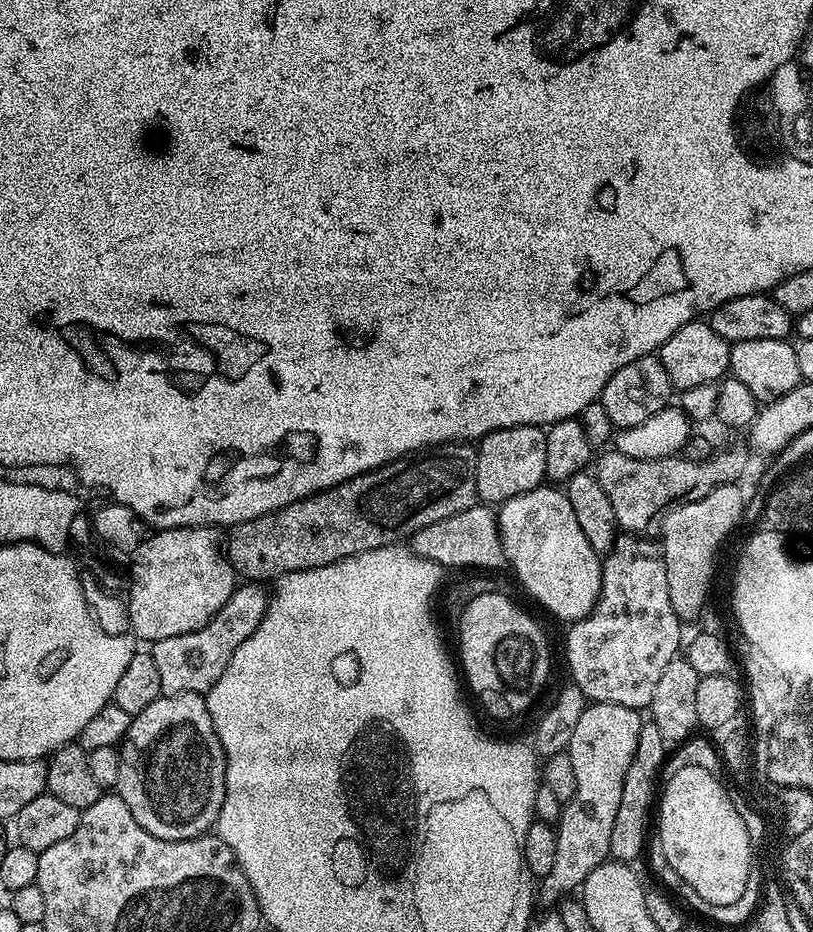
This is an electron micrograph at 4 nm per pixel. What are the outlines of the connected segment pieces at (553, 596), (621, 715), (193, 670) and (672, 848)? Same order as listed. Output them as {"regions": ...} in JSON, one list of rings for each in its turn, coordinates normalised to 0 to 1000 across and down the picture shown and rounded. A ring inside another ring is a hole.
{"regions":[[[[665,521],[647,530],[637,530],[627,534],[613,545],[615,563],[615,580],[620,587],[620,600],[624,608],[635,613],[640,627],[670,652],[680,657],[689,665],[707,667],[715,665],[728,656],[738,639],[739,598],[721,582],[721,573],[716,573],[716,564],[711,564],[711,556],[706,556],[706,547],[701,543],[697,531],[684,521]]],[[[724,754],[718,761],[706,788],[701,788],[699,812],[706,821],[706,836],[711,843],[706,856],[691,867],[684,898],[686,917],[681,933],[667,941],[664,966],[683,971],[717,950],[718,944],[750,918],[750,894],[755,891],[755,877],[760,873],[760,861],[765,861],[765,839],[770,839],[770,826],[780,818],[785,805],[785,788],[790,776],[788,765],[781,760],[759,755]]],[[[300,624],[263,659],[263,663],[253,672],[248,672],[242,678],[224,680],[214,685],[199,685],[186,692],[185,698],[189,706],[189,715],[194,715],[194,723],[199,731],[199,744],[203,747],[214,745],[229,745],[244,742],[253,745],[266,735],[268,727],[278,719],[283,706],[317,676],[317,672],[325,662],[325,653],[330,651],[331,641],[319,626]]],[[[845,822],[835,826],[829,835],[820,837],[809,854],[809,909],[819,918],[819,925],[844,947],[856,948],[855,953],[861,953],[871,966],[886,966],[886,970],[895,970],[895,966],[905,966],[905,961],[910,961],[910,953],[915,953],[915,936],[920,936],[920,909],[927,901],[915,901],[915,896],[923,892],[921,885],[915,884],[909,869],[900,864],[884,836],[887,834],[879,828],[863,826],[860,822]]]]}

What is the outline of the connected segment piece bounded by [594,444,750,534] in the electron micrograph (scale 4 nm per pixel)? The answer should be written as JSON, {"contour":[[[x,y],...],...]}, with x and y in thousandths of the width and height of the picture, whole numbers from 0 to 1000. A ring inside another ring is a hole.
{"contour":[[[900,476],[878,486],[876,494],[845,494],[841,487],[791,494],[770,491],[770,487],[748,483],[742,486],[744,489],[739,494],[737,490],[732,495],[731,509],[740,526],[745,526],[750,543],[755,543],[759,568],[768,573],[792,573],[807,553],[808,557],[833,541],[847,541],[859,534],[868,534],[873,526],[905,514],[910,502],[916,502],[923,496],[921,482],[916,481],[910,476]]]}

